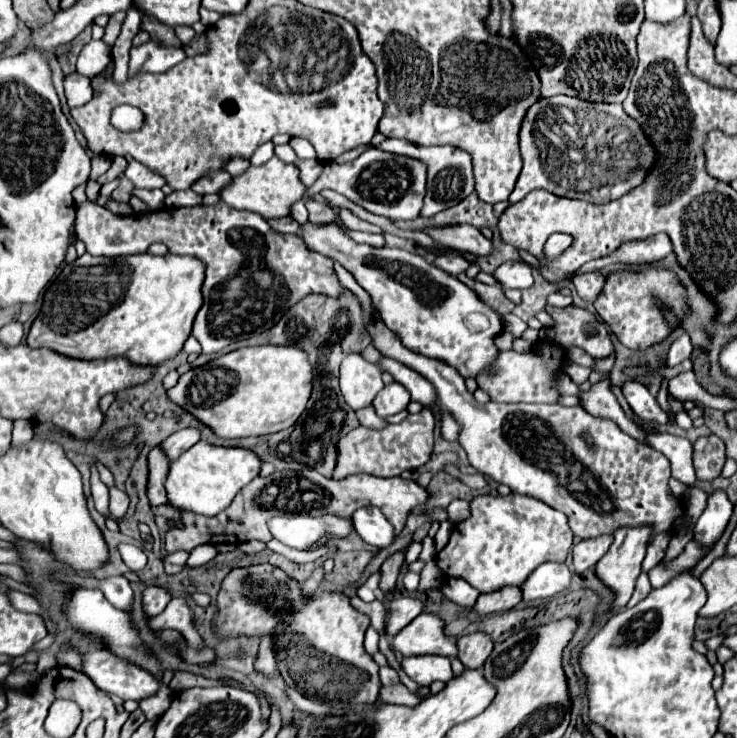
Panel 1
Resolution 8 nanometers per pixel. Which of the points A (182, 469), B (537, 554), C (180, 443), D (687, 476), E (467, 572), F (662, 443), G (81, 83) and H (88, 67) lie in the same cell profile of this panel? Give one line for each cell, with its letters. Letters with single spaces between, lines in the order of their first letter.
A
B E
C
D F
G
H

